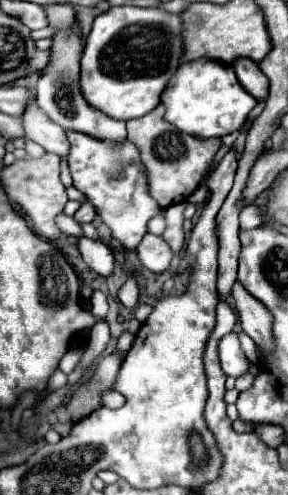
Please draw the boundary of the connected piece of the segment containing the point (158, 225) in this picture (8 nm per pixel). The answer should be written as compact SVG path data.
M161 213L148 222L148 232L161 235L166 228L165 214Z

